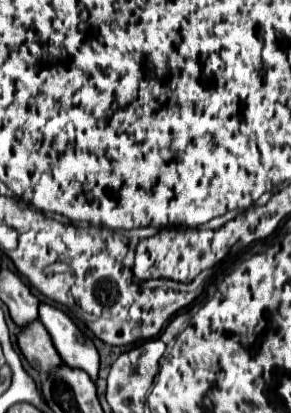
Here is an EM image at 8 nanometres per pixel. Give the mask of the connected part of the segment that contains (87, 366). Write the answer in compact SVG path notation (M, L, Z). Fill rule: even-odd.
M42 303L40 321L48 329L62 361L66 365L70 365L70 369L86 371L90 375L90 379L96 381L98 369L100 369L98 351L96 351L94 343L88 337L84 337L84 333L72 323L72 319L64 311Z

